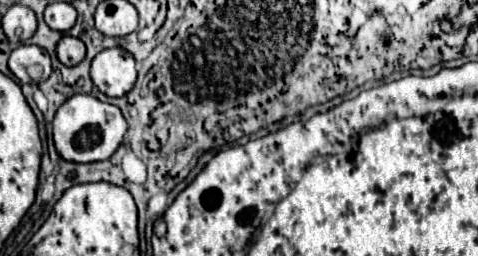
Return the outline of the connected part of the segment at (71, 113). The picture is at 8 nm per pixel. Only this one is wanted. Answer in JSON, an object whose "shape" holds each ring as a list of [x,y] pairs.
{"shape":[[[77,94],[69,98],[55,114],[53,120],[53,142],[59,156],[67,162],[87,164],[107,160],[121,144],[127,132],[127,122],[117,106],[105,104],[91,94]]]}

